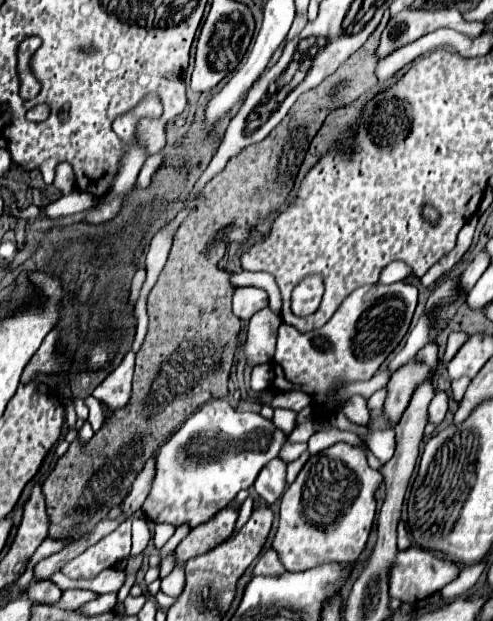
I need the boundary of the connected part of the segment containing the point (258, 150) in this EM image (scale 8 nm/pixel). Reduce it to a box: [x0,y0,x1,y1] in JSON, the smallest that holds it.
[43,34,381,540]

